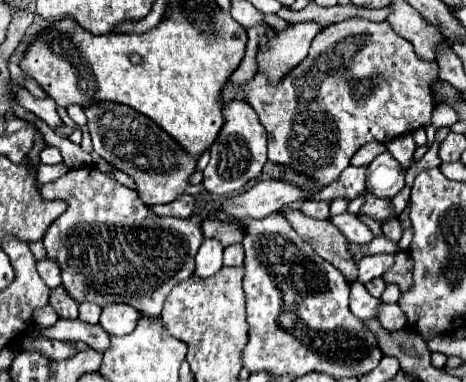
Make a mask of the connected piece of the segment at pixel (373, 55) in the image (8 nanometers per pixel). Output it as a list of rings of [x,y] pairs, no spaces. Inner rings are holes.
[[[350,18],[322,28],[312,40],[306,60],[300,62],[280,84],[272,86],[264,74],[256,74],[254,80],[246,84],[244,92],[268,132],[268,160],[274,164],[286,164],[326,186],[342,174],[360,146],[368,142],[386,144],[392,138],[428,124],[434,112],[430,84],[436,78],[438,68],[428,68],[428,62],[416,56],[412,44],[398,36],[388,22]]]

